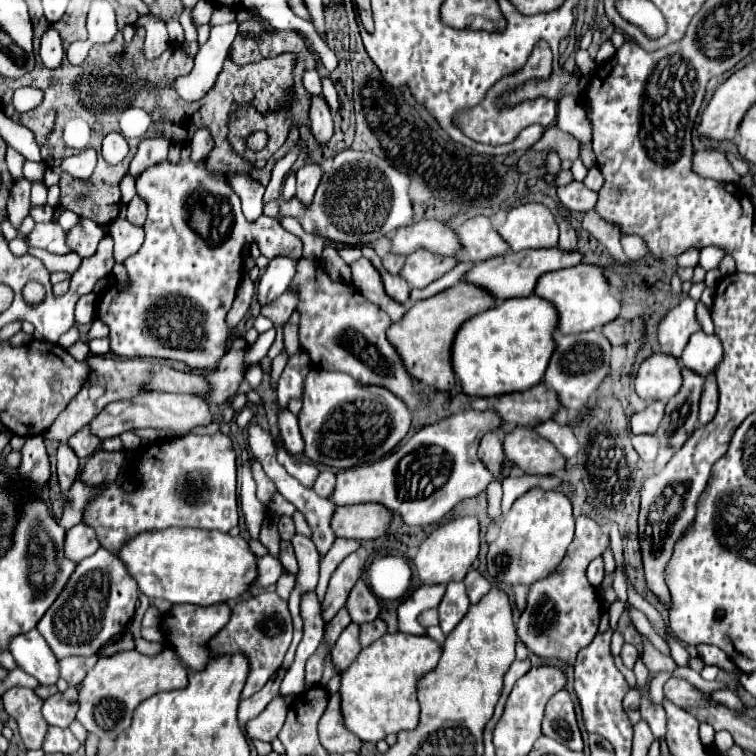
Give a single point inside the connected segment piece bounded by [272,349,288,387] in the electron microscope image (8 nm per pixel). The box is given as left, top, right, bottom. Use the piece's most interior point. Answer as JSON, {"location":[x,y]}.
{"location":[278,364]}

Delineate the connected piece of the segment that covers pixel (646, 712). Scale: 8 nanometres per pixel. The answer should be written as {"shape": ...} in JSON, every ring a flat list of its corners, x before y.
{"shape":[[642,699,640,713,642,713,642,719,648,721,654,737,656,739,664,739,666,737,666,721,668,721,664,707,662,705,652,705,650,701]]}

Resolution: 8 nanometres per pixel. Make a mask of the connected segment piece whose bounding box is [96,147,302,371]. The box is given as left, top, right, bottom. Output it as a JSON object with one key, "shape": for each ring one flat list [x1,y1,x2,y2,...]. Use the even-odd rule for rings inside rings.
{"shape":[[184,147,184,149,182,149,182,161,180,161,180,165,170,165,168,161,164,161,164,163,160,163,160,165,150,167,148,171,144,171,144,175,140,175,140,179,136,179,136,191,138,191,138,195,140,195,140,197,146,201,146,205,148,205,148,219,146,219,146,225,144,225,146,239,144,239,140,251,124,261,124,267,126,267,126,271,128,271,128,279,130,279,128,291,122,291,122,285,116,283,114,287,108,287,106,291,98,293,98,297,96,297,96,317,98,317,104,325,108,325,108,329,110,329,110,333,108,333,108,339,110,339,110,353,116,355,116,357,124,357,124,359,132,359,132,357,172,359,172,361,182,361,182,363,186,363,188,367,194,367,194,369,214,371,214,367,218,365,218,361,220,361,220,359,224,357,224,353,226,353,226,345,228,345,230,335,236,331,236,329,232,329,232,327,226,323,226,313,228,313,230,307,232,307,232,301,234,301,234,295,236,295,236,287,238,287,238,283,240,283,240,279,242,279,242,255,240,255,242,247,246,244,255,242,261,254,269,260,272,260,278,255,300,257,300,255,302,255,302,241,300,241,296,235,288,233,288,231,286,231,280,223,276,223,272,217,268,217,264,214,256,223,248,223,246,217,242,215,240,199,238,199,238,195,232,191,232,187,228,185,228,181,226,181,224,177,218,177,218,175,210,173,210,171,204,167,204,161,198,161,198,163,190,161,190,147],[170,295,176,297,172,303,166,301,166,297,170,297],[156,311,166,311,164,315,168,315,168,311,174,311,174,313,172,313,172,319,174,319,174,321,170,321,168,333,158,333,158,329,154,327,154,323,158,321,158,313,156,313]]}

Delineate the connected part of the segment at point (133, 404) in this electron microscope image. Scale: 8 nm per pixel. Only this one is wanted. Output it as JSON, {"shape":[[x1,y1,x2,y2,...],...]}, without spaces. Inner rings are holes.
{"shape":[[148,391,148,393,136,395,136,399,108,403,90,421,90,431,98,439,108,439,108,437,116,437,130,429,152,427,152,429,170,429,178,437,178,435,192,433,196,427,208,427,210,423,212,423,212,411,208,403,202,401,200,397,190,395,190,393,164,393,162,395,158,391]]}

